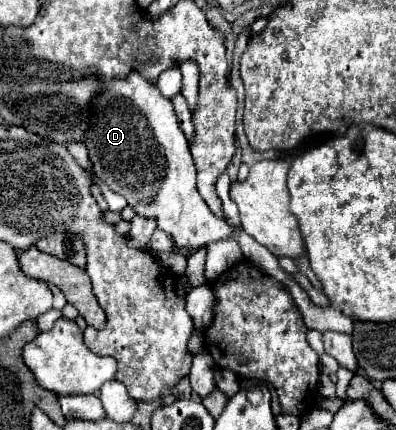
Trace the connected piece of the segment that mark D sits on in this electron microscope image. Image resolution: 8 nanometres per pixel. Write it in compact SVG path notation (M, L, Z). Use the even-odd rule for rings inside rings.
M140 74L112 80L104 94L94 100L94 118L88 128L86 148L96 176L116 194L122 194L138 216L154 218L158 230L172 238L174 250L192 254L232 234L232 228L212 214L196 190L196 168L172 102Z

